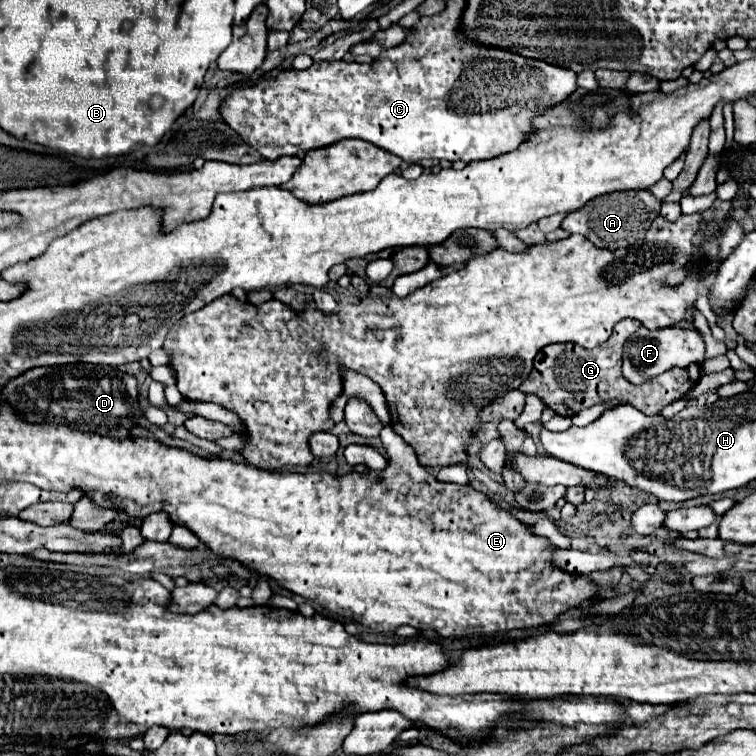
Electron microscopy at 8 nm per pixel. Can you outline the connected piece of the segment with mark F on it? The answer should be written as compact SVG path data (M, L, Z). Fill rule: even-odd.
M639 327L623 345L623 375L631 383L641 385L649 377L661 375L671 367L689 367L691 363L701 363L703 357L705 357L705 343L695 329L669 327L669 329L651 331L651 329Z

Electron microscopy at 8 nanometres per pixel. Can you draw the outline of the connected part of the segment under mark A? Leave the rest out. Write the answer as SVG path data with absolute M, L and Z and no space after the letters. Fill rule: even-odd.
M617 191L611 195L595 197L583 209L569 213L563 219L561 227L567 233L585 235L597 247L617 249L617 247L627 247L627 243L631 243L631 241L643 239L647 229L651 227L653 219L657 217L659 209L661 209L661 201L655 199L649 191Z

